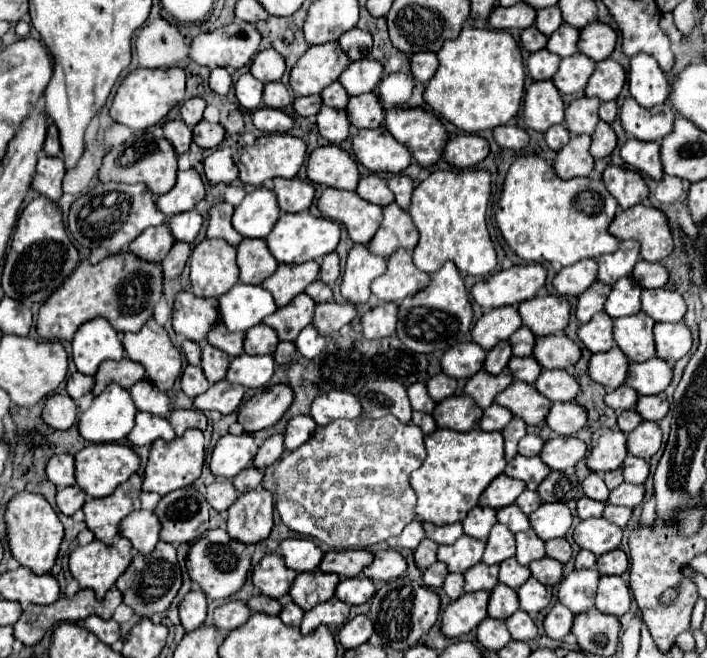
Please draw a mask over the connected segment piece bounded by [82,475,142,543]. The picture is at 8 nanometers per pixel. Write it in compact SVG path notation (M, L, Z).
M132 475L126 483L118 485L116 491L102 499L88 499L82 507L86 513L88 529L100 539L102 543L114 543L118 535L120 521L140 509L140 493L142 493L142 479L140 475Z

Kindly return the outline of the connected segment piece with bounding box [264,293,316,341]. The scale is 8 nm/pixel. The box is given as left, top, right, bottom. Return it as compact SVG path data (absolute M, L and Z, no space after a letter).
M300 293L290 305L278 309L274 315L268 315L264 323L276 329L280 341L296 341L298 333L312 323L314 307L314 299L310 299L306 293Z

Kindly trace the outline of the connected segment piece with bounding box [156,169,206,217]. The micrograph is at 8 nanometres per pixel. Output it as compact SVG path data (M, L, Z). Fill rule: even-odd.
M196 169L178 171L178 181L176 181L174 189L164 195L158 195L156 205L166 217L172 217L176 213L194 209L196 203L200 203L204 199L204 195L206 195L206 187Z

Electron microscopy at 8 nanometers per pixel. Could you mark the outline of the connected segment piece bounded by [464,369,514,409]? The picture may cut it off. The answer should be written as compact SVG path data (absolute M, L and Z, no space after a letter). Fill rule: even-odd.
M482 369L474 377L468 379L468 383L464 387L464 393L470 395L478 403L478 407L486 409L494 403L494 397L500 391L504 391L512 381L514 381L514 377L512 377L510 369L502 371L500 375L490 375L488 371Z

